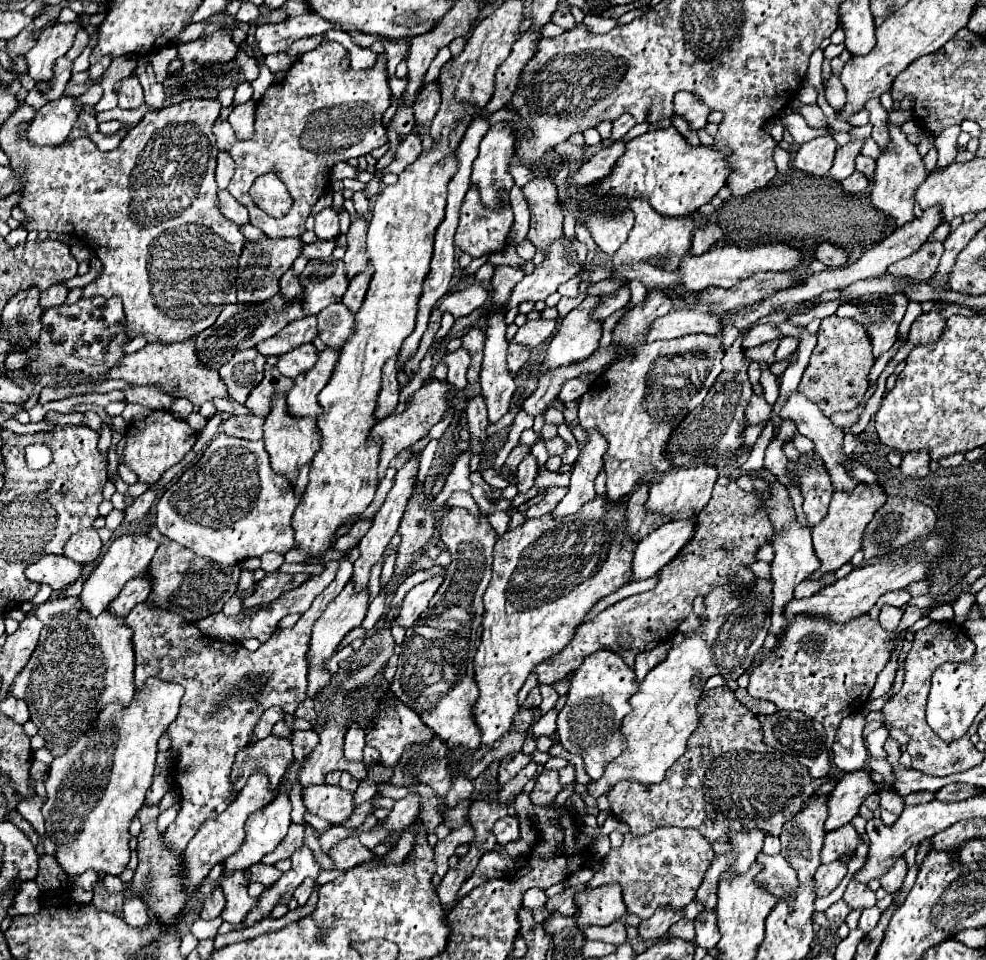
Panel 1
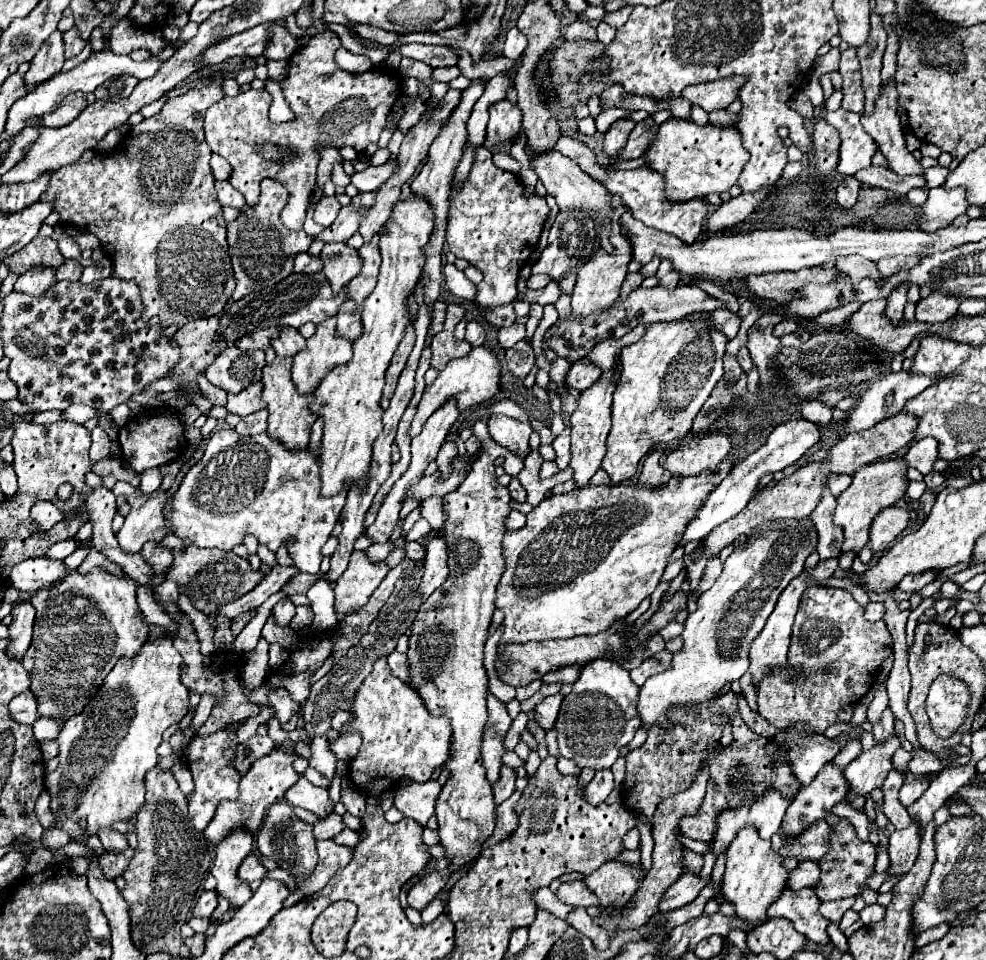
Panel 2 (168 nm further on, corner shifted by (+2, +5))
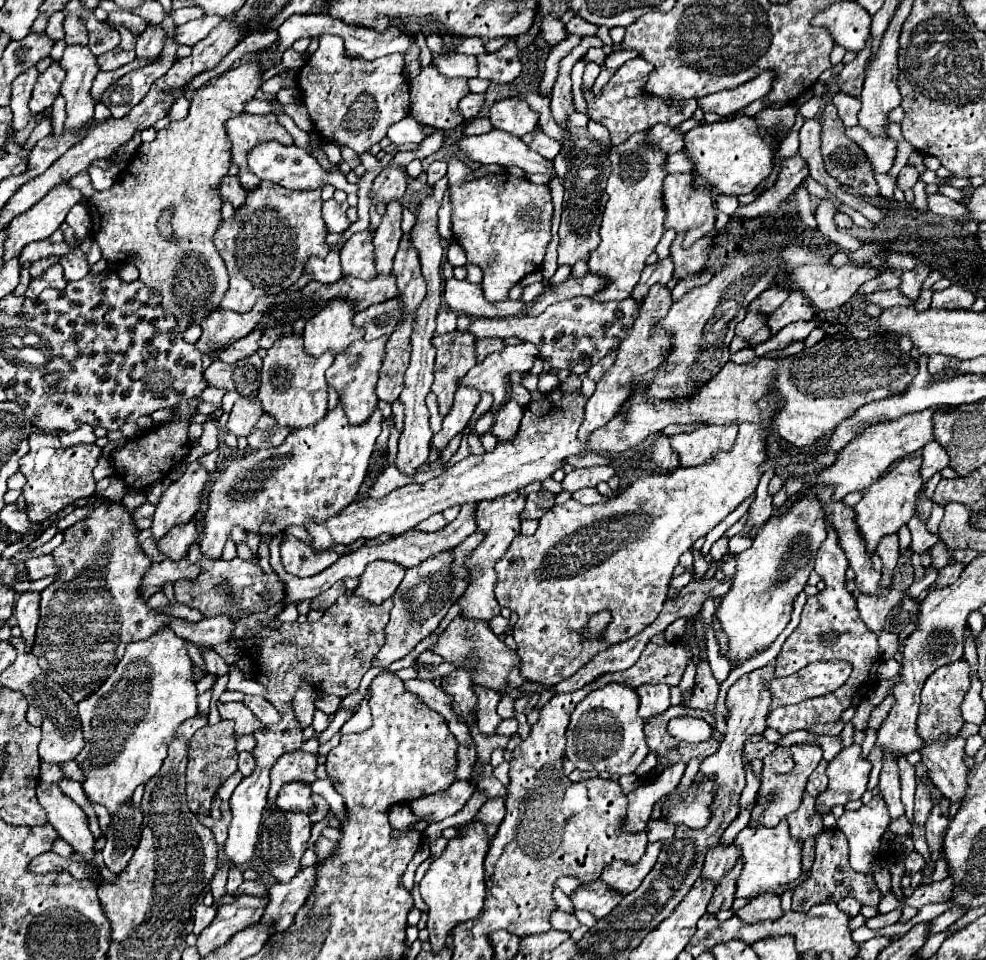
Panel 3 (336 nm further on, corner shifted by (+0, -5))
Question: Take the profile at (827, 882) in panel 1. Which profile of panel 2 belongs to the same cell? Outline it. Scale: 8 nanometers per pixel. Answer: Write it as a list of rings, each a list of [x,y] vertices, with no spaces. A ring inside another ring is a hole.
[[[803,860],[795,870],[791,870],[789,888],[803,888],[803,886],[815,888],[817,884],[819,884],[819,862]]]

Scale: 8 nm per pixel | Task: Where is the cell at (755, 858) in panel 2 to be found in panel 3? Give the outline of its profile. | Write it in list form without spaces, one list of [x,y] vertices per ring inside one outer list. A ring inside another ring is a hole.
[[[781,820],[777,826],[745,826],[737,838],[735,844],[741,846],[741,856],[745,860],[741,878],[737,882],[737,898],[739,896],[757,896],[775,892],[779,886],[785,886],[801,876],[801,842],[791,838],[787,820]]]

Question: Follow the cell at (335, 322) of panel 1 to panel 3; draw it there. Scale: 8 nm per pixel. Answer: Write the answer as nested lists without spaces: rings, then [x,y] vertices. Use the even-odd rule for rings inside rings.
[[[393,298],[357,312],[353,324],[365,330],[365,340],[377,340],[381,336],[389,338],[389,334],[393,334],[393,330],[399,322],[403,322],[403,318],[403,302],[401,298]]]

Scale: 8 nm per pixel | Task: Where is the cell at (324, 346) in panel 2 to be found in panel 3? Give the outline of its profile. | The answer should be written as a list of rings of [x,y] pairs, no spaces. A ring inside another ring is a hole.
[[[349,298],[329,300],[329,306],[309,318],[305,326],[305,350],[313,356],[319,356],[325,350],[333,350],[337,354],[355,338],[361,338],[361,330],[357,330],[351,322],[355,316],[353,308],[355,306]]]

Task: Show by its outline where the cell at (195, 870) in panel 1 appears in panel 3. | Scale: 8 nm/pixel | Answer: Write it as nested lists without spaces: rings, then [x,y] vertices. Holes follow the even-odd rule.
[[[295,750],[293,754],[283,754],[279,762],[271,770],[271,790],[269,790],[269,804],[275,804],[277,794],[285,782],[299,780],[305,784],[311,784],[317,768],[317,754]]]

